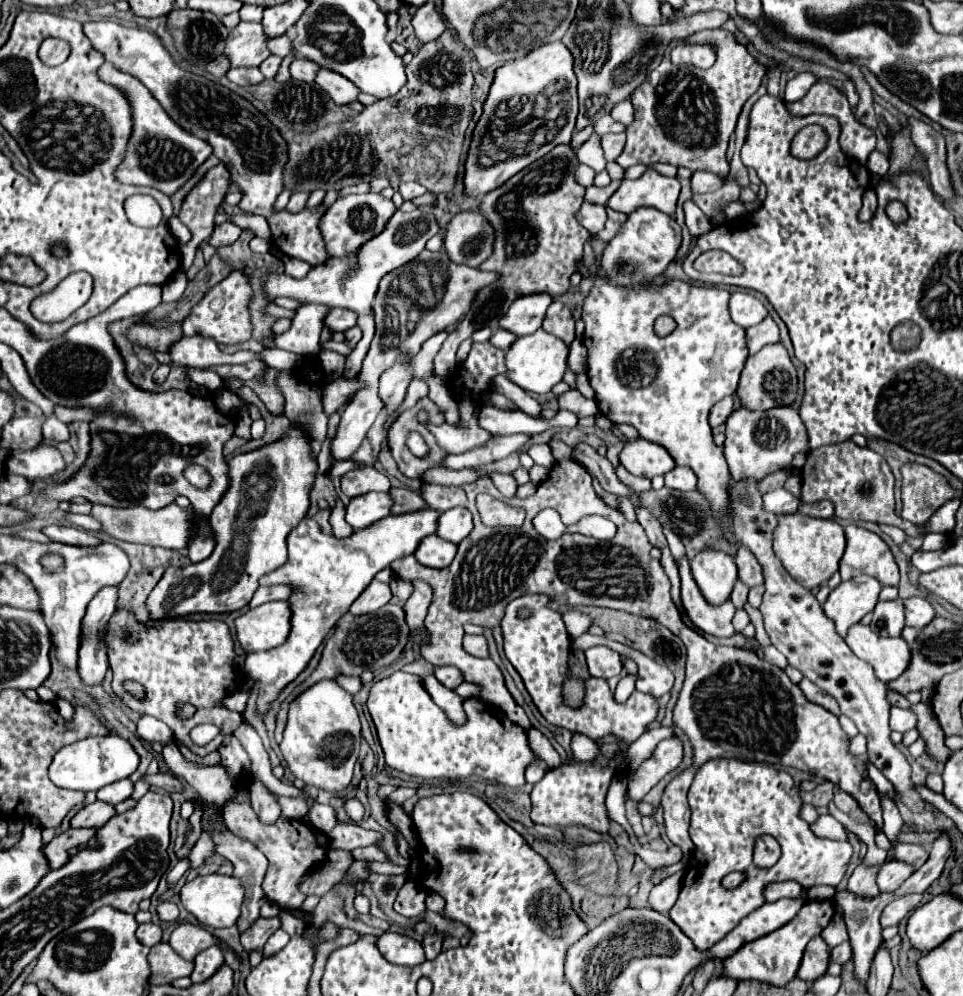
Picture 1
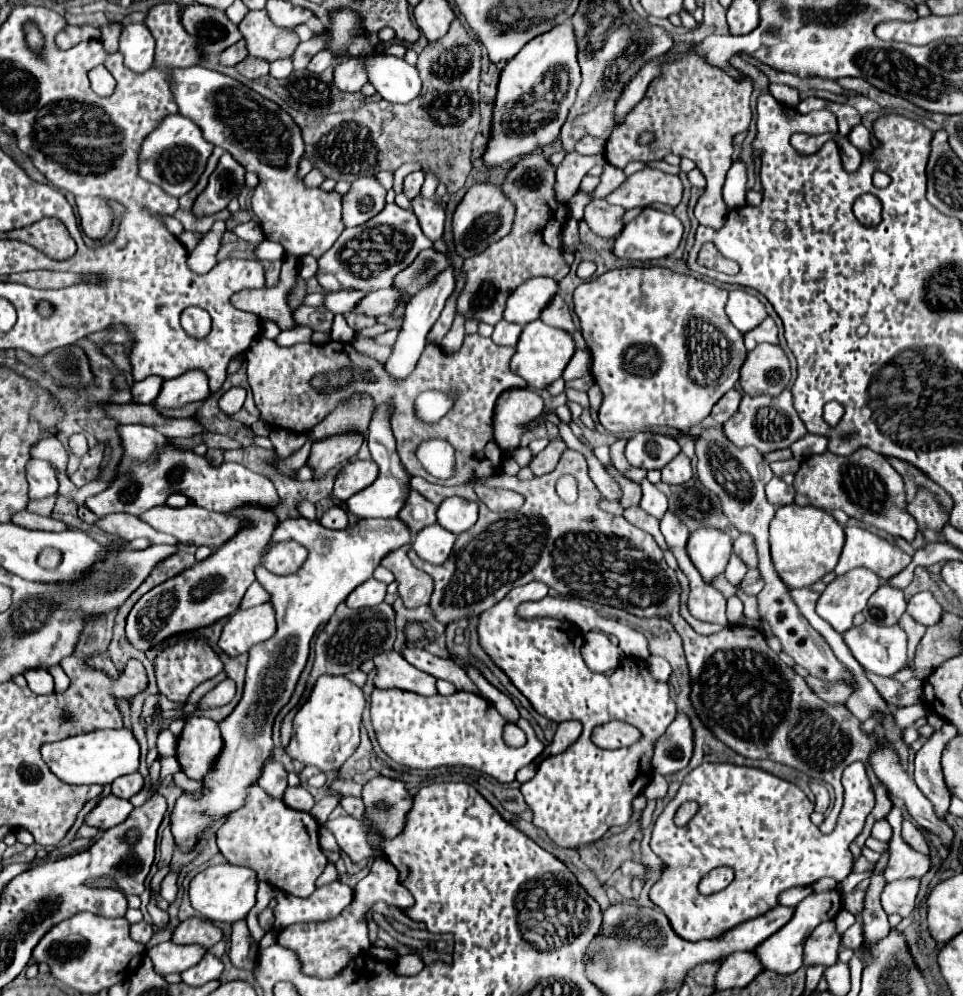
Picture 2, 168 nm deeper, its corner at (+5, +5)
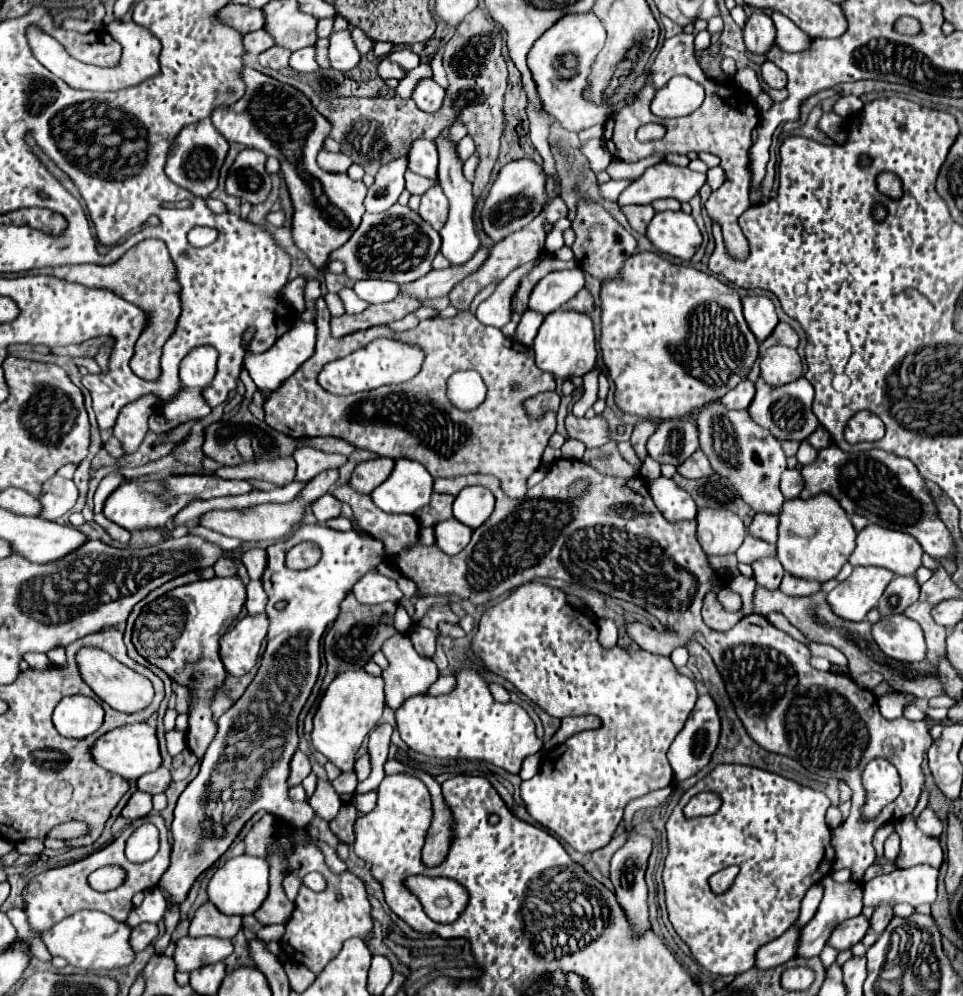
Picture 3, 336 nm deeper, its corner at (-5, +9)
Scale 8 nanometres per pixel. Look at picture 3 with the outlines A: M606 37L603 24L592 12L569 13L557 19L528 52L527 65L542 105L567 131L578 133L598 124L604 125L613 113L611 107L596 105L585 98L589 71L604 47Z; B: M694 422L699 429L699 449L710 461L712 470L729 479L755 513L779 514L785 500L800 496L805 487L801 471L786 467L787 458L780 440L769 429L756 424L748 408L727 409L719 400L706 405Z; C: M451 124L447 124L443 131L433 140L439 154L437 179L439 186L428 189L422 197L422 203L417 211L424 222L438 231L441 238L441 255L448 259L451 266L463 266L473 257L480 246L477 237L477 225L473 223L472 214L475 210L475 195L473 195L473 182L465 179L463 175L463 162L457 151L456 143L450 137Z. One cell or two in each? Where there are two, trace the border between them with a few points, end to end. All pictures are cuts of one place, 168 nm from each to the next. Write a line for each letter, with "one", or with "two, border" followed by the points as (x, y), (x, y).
A: one
B: two, border (786, 467), (781, 473), (778, 483), (780, 492), (785, 499)
C: two, border (439, 185), (448, 201), (447, 219), (439, 229), (439, 232)

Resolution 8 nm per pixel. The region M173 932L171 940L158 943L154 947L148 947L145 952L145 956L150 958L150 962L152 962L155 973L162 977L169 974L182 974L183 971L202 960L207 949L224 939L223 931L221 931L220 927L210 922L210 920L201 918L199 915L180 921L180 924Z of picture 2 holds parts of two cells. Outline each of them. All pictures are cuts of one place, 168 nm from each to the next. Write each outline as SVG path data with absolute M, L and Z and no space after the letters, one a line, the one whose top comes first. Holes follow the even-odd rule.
M199 915L180 921L173 932L171 941L177 945L201 945L210 949L224 939L220 927Z
M171 940L148 947L145 956L150 958L155 973L165 977L182 974L183 971L202 960L207 948L201 945L177 945Z

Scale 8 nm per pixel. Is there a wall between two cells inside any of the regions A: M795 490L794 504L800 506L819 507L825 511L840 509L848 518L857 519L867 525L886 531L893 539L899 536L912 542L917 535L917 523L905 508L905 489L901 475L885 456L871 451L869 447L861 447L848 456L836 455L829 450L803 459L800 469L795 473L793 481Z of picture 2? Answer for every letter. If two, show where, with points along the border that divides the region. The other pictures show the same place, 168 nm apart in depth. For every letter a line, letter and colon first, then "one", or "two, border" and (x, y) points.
A: one

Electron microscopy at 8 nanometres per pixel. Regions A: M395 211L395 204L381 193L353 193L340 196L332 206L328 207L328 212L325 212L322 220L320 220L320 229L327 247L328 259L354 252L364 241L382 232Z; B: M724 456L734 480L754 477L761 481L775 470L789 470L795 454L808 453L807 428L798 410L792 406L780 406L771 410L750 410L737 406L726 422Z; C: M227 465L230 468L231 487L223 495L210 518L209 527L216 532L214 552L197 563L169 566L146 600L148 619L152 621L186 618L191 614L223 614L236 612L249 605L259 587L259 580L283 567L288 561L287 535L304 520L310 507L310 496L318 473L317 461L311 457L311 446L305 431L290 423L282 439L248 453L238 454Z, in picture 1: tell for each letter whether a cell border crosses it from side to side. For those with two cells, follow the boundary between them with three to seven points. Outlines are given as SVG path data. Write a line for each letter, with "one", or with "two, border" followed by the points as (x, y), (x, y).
A: one
B: one
C: one

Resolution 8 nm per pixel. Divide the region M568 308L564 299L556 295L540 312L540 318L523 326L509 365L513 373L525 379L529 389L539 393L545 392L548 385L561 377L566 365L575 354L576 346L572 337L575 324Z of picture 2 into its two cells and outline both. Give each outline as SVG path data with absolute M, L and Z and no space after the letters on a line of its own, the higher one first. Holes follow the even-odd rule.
M558 295L548 303L547 307L540 312L540 320L551 327L562 329L568 333L573 334L575 332L573 317L571 311L568 309L568 305L565 303L562 297Z
M539 318L523 326L522 334L515 345L514 356L510 359L510 369L525 379L527 388L539 393L545 392L548 385L556 381L575 354L573 334L551 327Z

